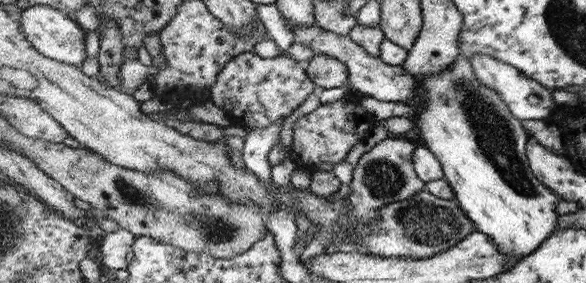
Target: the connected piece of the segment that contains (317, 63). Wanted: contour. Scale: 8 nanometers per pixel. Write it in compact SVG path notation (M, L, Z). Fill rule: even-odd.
M315 55L308 61L305 71L320 90L344 86L348 83L350 76L350 71L342 60L326 55Z

